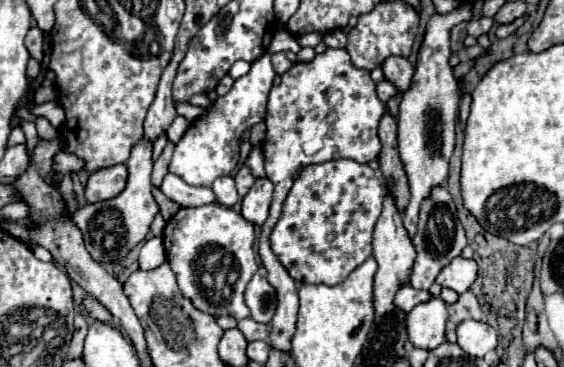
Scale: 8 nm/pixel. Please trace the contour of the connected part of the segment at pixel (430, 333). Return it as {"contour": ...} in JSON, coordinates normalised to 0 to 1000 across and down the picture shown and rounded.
{"contour":[[[766,809],[762,820],[741,826],[720,858],[723,924],[734,946],[748,946],[766,956],[780,935],[791,929],[787,886],[794,869],[794,831],[780,809]]]}

